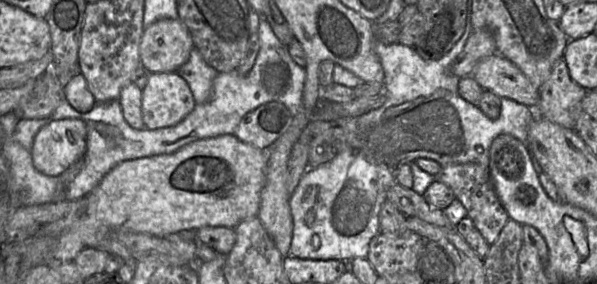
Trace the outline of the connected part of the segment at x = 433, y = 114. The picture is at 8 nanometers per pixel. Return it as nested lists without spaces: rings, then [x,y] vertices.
[[[466,16],[466,27],[461,38],[438,60],[425,61],[414,47],[399,44],[384,44],[374,39],[373,49],[384,72],[386,100],[382,106],[356,117],[358,133],[330,162],[315,169],[308,169],[300,178],[290,196],[290,211],[293,219],[293,236],[290,256],[313,260],[341,260],[350,262],[354,258],[367,258],[370,241],[380,232],[379,213],[387,190],[395,183],[399,168],[408,163],[412,172],[411,189],[422,195],[435,179],[416,163],[418,158],[434,160],[440,166],[449,164],[479,163],[489,166],[489,148],[501,134],[508,134],[528,148],[528,154],[537,174],[542,169],[528,146],[528,132],[535,118],[534,109],[509,98],[501,98],[501,110],[497,119],[488,118],[478,106],[466,101],[458,93],[460,78],[450,72],[450,65],[463,51],[473,31],[470,16]]]

